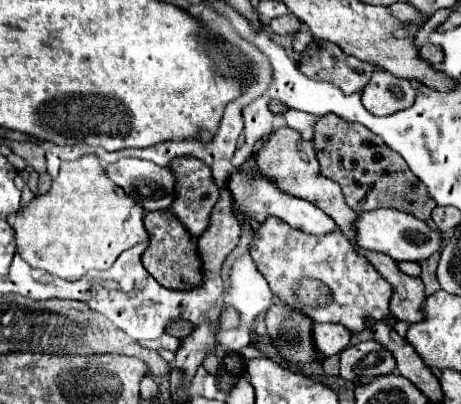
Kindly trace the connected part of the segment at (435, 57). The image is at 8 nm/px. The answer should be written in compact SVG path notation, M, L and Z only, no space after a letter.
M423 44L419 48L419 58L425 60L427 64L431 64L431 66L437 66L437 64L443 62L443 52L441 52L441 48L437 48L433 44Z

